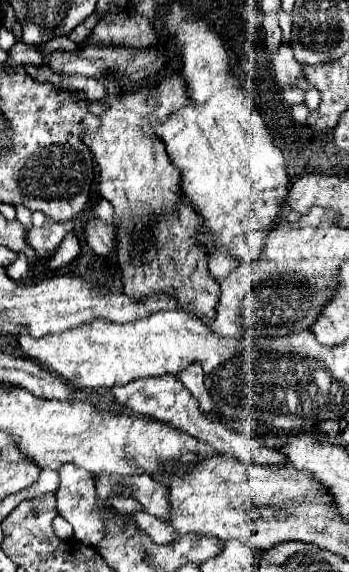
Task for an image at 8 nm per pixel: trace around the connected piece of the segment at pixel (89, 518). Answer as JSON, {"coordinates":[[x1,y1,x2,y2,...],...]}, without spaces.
{"coordinates":[[61,464,57,474,59,474,59,488,55,492,57,512,67,522,71,522,71,526,75,530,75,540,79,540,81,544,87,544,87,546,97,546,97,542,105,534,105,512,109,512,109,508,101,506,101,500,95,496,91,472,83,472,83,468,79,468,75,464]]}

